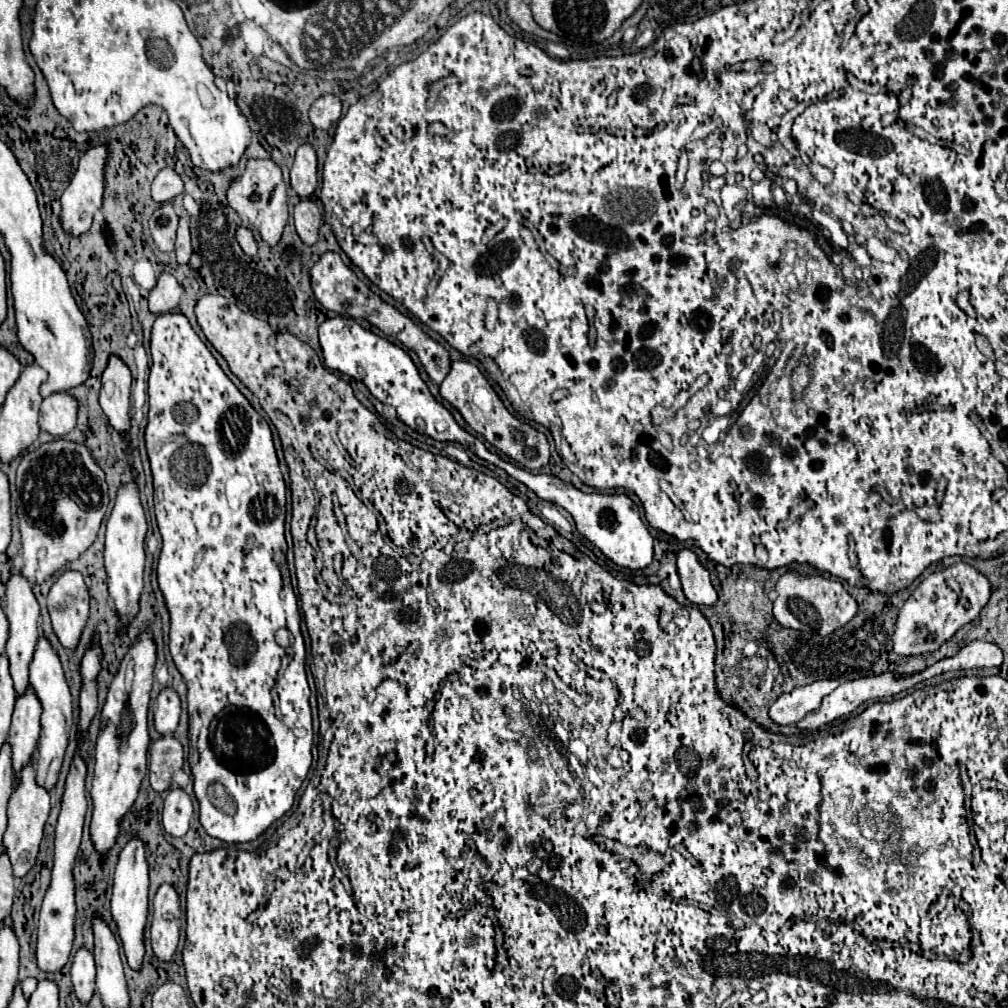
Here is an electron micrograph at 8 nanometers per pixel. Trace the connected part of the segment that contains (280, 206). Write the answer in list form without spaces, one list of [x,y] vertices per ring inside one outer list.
[[[248,159],[244,171],[230,183],[226,197],[230,207],[242,219],[248,219],[260,231],[262,239],[268,245],[276,245],[280,241],[282,229],[288,221],[288,193],[286,193],[286,183],[282,179],[282,171],[274,161]]]

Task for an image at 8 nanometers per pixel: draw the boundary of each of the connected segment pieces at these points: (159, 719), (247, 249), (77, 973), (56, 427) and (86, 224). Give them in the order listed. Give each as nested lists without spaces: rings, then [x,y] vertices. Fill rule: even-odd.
[[[164,687],[156,699],[154,711],[154,727],[160,735],[168,735],[178,727],[180,719],[180,697],[172,687]]]
[[[238,227],[238,229],[236,229],[236,239],[238,239],[238,243],[240,243],[240,247],[242,247],[242,251],[244,251],[246,255],[254,255],[254,253],[256,253],[254,235],[252,235],[250,229]]]
[[[80,947],[74,955],[74,961],[72,961],[72,985],[74,985],[76,997],[84,1003],[90,1001],[90,997],[96,991],[94,977],[96,977],[94,955],[86,947]]]
[[[52,393],[42,401],[40,427],[54,437],[62,437],[76,427],[78,401],[68,393]]]
[[[100,143],[96,147],[90,147],[78,163],[78,169],[70,181],[70,185],[66,187],[66,191],[60,197],[62,203],[62,225],[66,231],[70,231],[72,235],[82,235],[90,229],[92,225],[92,217],[94,213],[102,207],[102,199],[104,199],[104,189],[106,189],[106,163],[108,163],[108,145]]]

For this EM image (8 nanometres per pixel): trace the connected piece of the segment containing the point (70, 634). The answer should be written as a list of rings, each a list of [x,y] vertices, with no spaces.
[[[64,571],[48,593],[52,627],[66,649],[78,645],[88,619],[88,587],[80,571]]]

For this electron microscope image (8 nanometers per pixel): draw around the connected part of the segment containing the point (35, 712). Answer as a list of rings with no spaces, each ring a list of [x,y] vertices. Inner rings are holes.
[[[28,685],[28,691],[24,691],[20,699],[16,699],[12,729],[8,737],[12,745],[12,767],[16,775],[28,763],[32,751],[38,745],[38,737],[40,737],[40,699],[32,695],[32,685]]]

